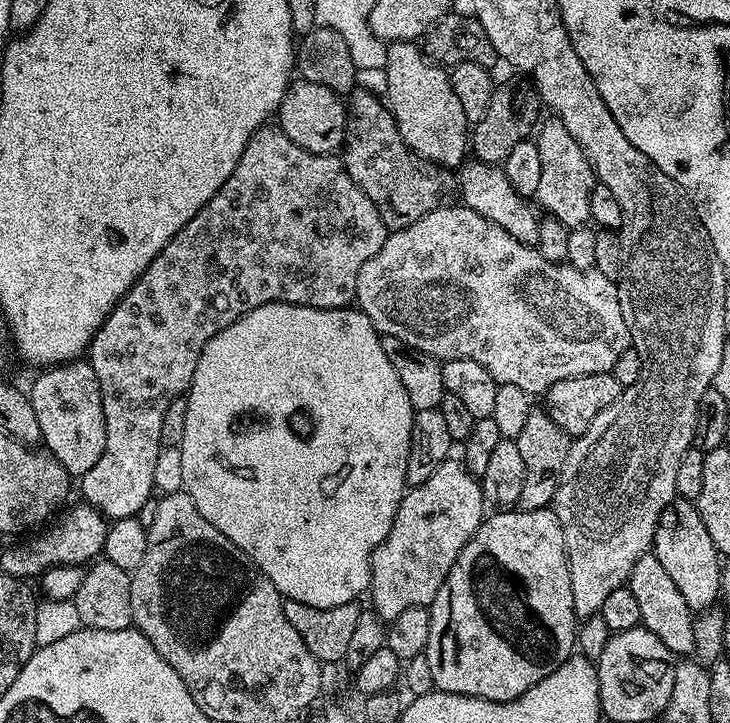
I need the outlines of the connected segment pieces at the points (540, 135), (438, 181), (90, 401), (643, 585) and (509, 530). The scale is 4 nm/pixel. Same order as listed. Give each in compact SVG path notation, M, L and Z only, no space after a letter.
M558 119L544 120L534 139L542 162L542 179L538 182L535 203L541 209L544 207L551 219L562 222L562 226L569 230L585 227L590 220L590 194L598 182L592 163L586 158L582 146L578 146L578 142L570 136L570 130L566 130Z
M363 86L357 87L346 100L346 127L342 159L344 169L348 171L350 178L354 178L362 194L366 194L370 202L374 202L374 210L378 210L385 228L389 230L405 228L418 222L418 218L426 218L426 214L445 207L451 201L448 199L451 196L455 197L458 192L458 180L453 169L430 162L408 147L398 130L395 118L388 111L387 103L381 97L379 100L374 93L367 92Z
M84 358L54 364L45 367L41 372L44 373L33 382L32 388L30 387L30 399L34 406L34 414L38 417L38 430L43 447L64 466L69 477L79 478L97 464L98 458L102 458L102 450L106 450L106 418L102 410L98 378L91 363Z
M649 554L634 562L634 570L630 570L626 587L634 594L634 598L638 598L643 627L650 629L660 639L662 646L680 658L695 653L692 625L694 613L686 606L686 598L682 598L678 586L674 586L670 579L670 573L664 569L662 562L658 562L656 556Z
M551 507L539 508L522 512L519 510L496 510L493 514L485 515L484 521L478 526L476 533L462 546L450 574L442 582L438 594L430 605L430 642L428 643L427 658L430 662L430 674L434 674L436 688L442 692L453 692L463 696L473 696L494 702L506 702L526 694L530 686L538 686L542 678L554 674L562 662L566 662L573 655L576 648L576 633L578 621L574 610L574 598L570 594L570 570L568 569L568 555L564 549L564 535L562 526L558 522Z

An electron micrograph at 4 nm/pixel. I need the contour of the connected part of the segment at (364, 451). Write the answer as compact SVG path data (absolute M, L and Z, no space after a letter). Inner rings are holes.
M263 304L246 314L242 314L242 318L230 322L230 326L226 326L226 330L214 334L214 338L210 338L210 342L206 342L206 346L198 358L198 366L194 370L192 385L189 386L186 393L188 402L186 430L182 434L182 442L178 445L180 476L184 479L183 491L187 492L188 497L194 502L194 506L198 506L198 514L202 514L202 518L206 518L206 522L210 522L210 526L222 530L222 534L226 534L226 538L230 538L230 542L234 542L234 546L238 546L238 550L246 553L260 567L262 574L266 574L266 578L270 578L270 582L274 582L274 586L285 600L302 602L306 606L314 606L315 608L342 606L359 601L361 599L359 596L363 592L365 595L369 591L372 582L372 555L374 550L383 542L386 534L390 534L390 526L394 526L394 514L398 514L398 506L409 487L406 482L406 458L410 458L413 410L410 406L410 397L406 395L406 389L402 387L402 381L398 378L398 370L394 370L390 358L386 358L386 350L382 350L380 337L380 333L372 325L370 318L366 318L364 312L352 306L346 308L307 308L297 304Z

